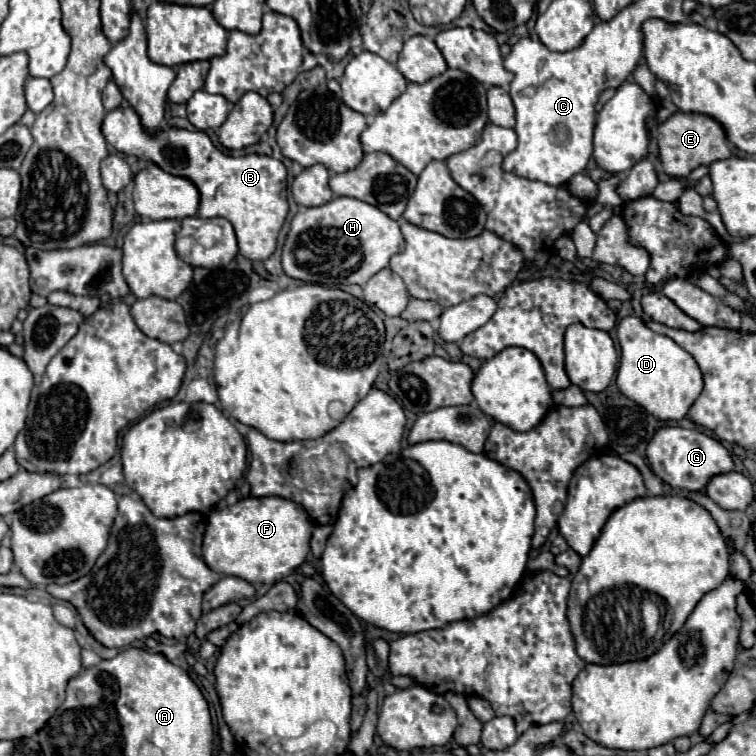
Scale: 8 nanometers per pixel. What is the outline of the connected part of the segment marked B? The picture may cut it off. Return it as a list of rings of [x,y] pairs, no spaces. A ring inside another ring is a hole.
[[[119,106],[105,114],[101,124],[101,132],[105,140],[119,152],[139,156],[143,160],[151,160],[169,174],[189,178],[201,194],[199,216],[227,218],[237,234],[239,254],[249,260],[267,260],[277,248],[277,236],[285,224],[289,214],[287,204],[287,172],[285,166],[269,156],[249,154],[249,156],[227,156],[219,152],[205,132],[189,132],[169,128],[165,132],[157,132],[149,136],[141,124],[139,116],[131,106]]]

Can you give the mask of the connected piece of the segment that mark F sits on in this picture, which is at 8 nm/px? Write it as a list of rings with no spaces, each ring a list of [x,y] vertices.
[[[245,498],[233,506],[208,514],[203,536],[203,560],[225,576],[237,576],[251,584],[275,584],[299,568],[309,554],[313,524],[301,504],[285,498]]]

